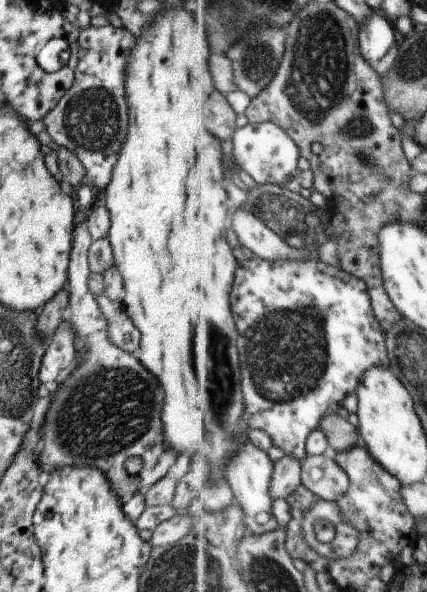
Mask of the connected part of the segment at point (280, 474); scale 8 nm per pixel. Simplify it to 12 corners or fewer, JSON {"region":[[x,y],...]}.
{"region":[[303,461],[276,462],[272,497],[289,498],[304,484]]}

